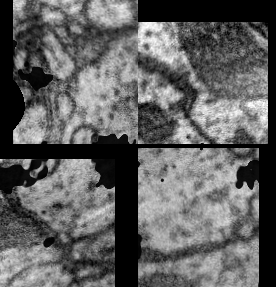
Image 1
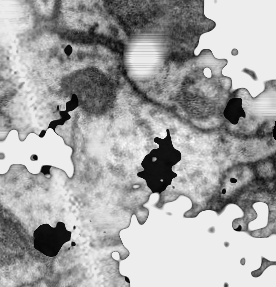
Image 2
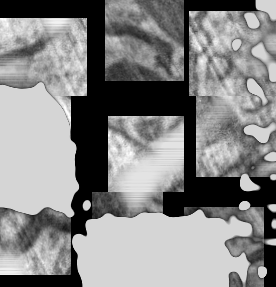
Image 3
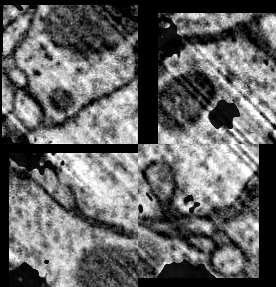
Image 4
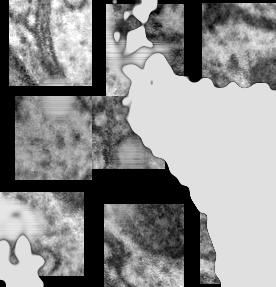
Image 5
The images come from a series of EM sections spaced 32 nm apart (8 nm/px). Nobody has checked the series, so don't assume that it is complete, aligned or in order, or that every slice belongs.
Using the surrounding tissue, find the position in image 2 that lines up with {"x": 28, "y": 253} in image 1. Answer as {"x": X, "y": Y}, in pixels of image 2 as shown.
{"x": 17, "y": 271}

